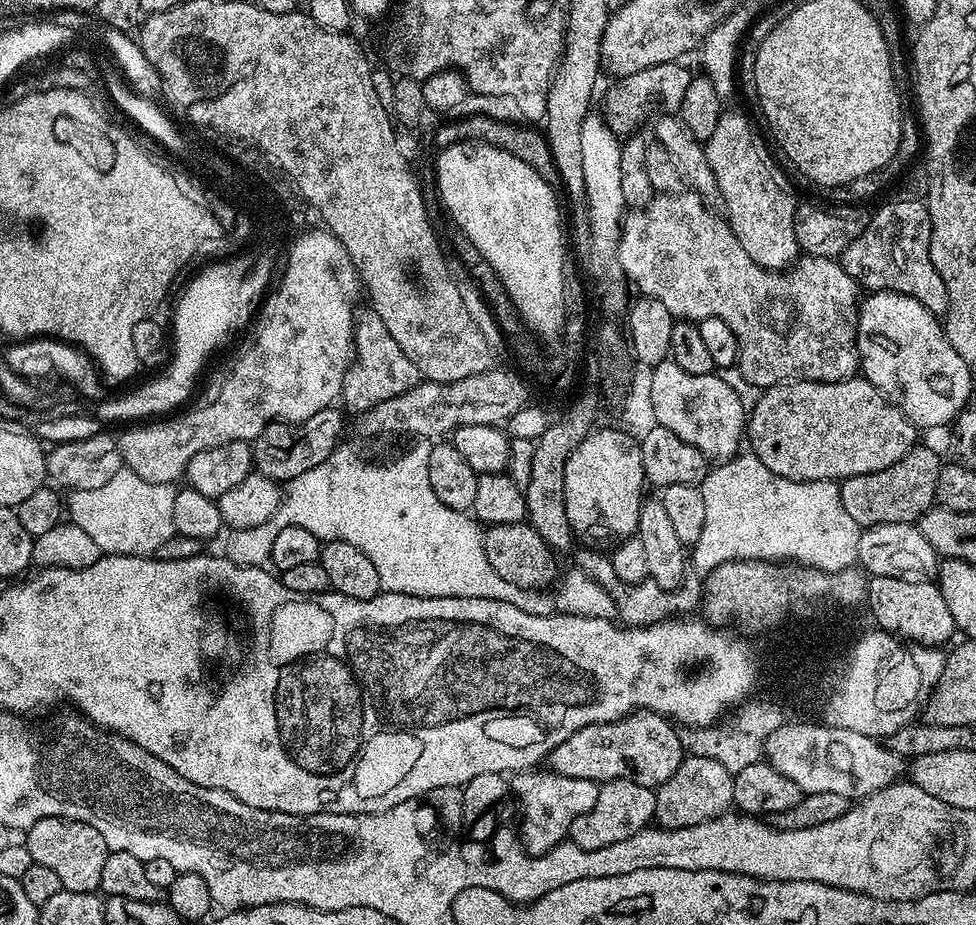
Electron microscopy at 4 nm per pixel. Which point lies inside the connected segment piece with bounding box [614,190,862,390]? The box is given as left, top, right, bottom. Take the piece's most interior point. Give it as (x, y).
(797, 324)

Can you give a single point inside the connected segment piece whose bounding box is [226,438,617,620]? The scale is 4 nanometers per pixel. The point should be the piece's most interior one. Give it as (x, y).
(421, 547)

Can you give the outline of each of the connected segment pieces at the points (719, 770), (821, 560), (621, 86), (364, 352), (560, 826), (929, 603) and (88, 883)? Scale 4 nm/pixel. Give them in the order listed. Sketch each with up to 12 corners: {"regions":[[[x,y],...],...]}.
{"regions":[[[685,755],[656,793],[655,823],[678,830],[733,807],[733,774]],[[757,456],[698,487],[697,573],[727,560],[857,563],[862,529],[835,480]],[[675,60],[619,77],[603,118],[617,137],[679,113],[693,70]],[[355,317],[340,391],[349,413],[421,383],[386,322]],[[551,770],[515,773],[510,788],[530,854],[565,843],[600,784]],[[873,576],[875,627],[925,648],[957,635],[939,584]],[[42,818],[27,830],[32,863],[66,892],[96,892],[106,838],[86,822]]]}

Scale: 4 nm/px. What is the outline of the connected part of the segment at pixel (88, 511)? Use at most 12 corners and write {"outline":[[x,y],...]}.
{"outline":[[121,467],[68,492],[66,516],[109,556],[152,556],[169,485]]}

